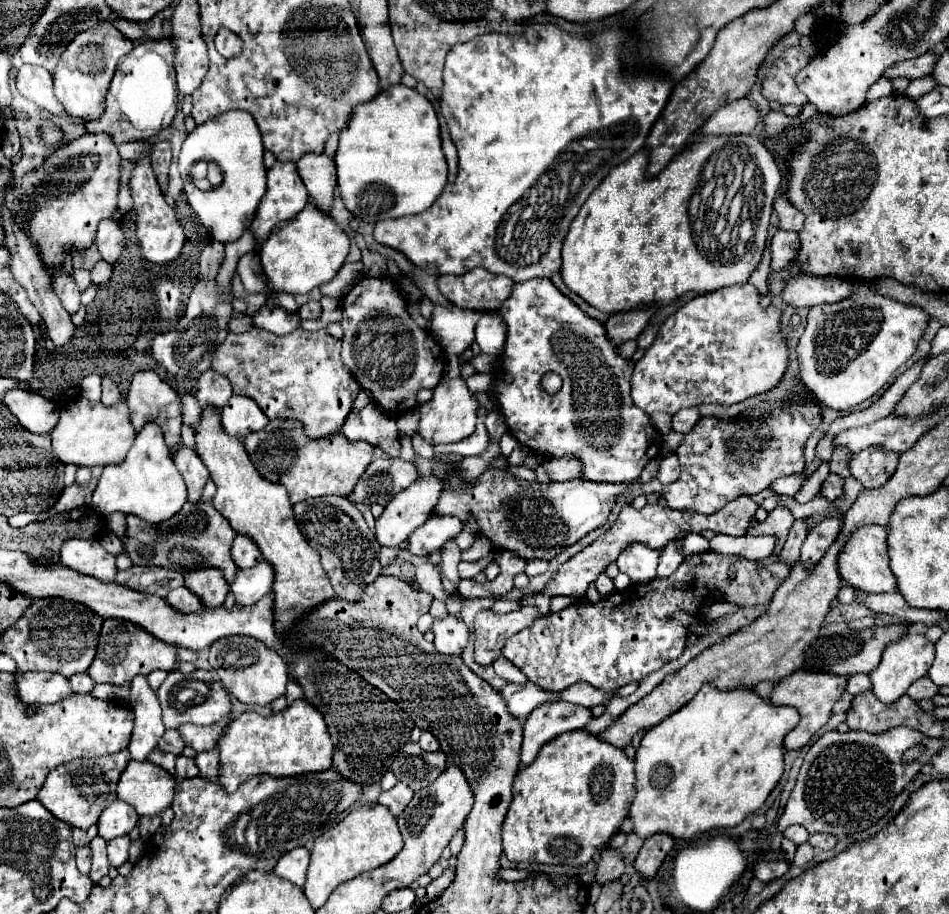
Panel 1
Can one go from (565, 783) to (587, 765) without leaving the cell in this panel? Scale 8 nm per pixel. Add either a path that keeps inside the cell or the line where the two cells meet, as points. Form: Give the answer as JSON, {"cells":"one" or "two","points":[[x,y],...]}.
{"cells":"one","points":[[575,776]]}

